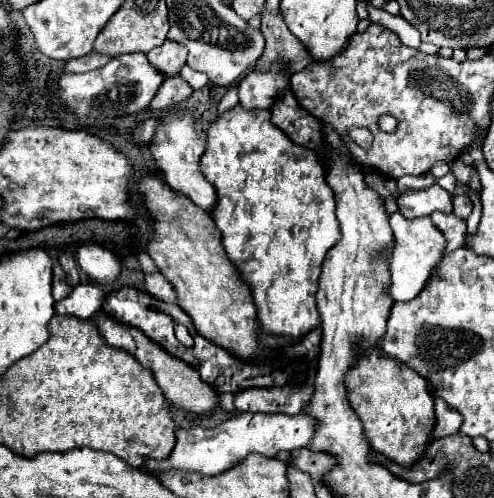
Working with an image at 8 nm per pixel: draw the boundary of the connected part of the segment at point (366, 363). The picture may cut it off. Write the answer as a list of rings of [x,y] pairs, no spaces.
[[[373,348],[357,356],[355,366],[347,372],[345,386],[349,402],[363,422],[365,436],[373,450],[403,468],[413,466],[425,454],[435,428],[435,402],[427,388],[427,380],[383,354],[381,348]]]

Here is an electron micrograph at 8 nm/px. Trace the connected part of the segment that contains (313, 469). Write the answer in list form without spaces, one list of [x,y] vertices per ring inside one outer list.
[[[293,450],[293,466],[299,470],[305,470],[315,482],[321,480],[321,476],[335,464],[335,460],[329,454],[323,452],[313,452],[313,450]]]

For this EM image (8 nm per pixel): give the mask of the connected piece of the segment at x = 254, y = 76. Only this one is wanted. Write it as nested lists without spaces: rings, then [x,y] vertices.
[[[277,62],[269,72],[253,70],[239,84],[239,102],[245,110],[253,108],[271,108],[275,94],[283,92],[289,86],[287,70]]]

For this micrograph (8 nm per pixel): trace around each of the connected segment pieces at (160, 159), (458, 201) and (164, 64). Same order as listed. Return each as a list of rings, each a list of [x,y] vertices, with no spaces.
[[[173,112],[173,114],[167,114],[159,120],[157,124],[157,130],[149,142],[149,150],[157,162],[157,166],[161,168],[167,184],[189,196],[193,200],[193,204],[201,206],[203,210],[211,212],[215,200],[217,200],[217,194],[213,190],[213,186],[205,180],[205,176],[201,174],[199,170],[199,158],[203,156],[205,152],[205,146],[201,144],[199,136],[197,136],[197,130],[195,130],[195,122],[197,118],[193,114],[179,114],[179,112]]]
[[[467,192],[453,196],[453,214],[455,216],[467,218],[471,214],[471,210],[473,210],[473,202],[469,200],[469,194]]]
[[[165,40],[161,46],[157,46],[155,50],[149,52],[151,64],[159,72],[163,72],[167,78],[173,78],[179,74],[181,66],[185,64],[185,58],[187,58],[187,48],[179,42],[171,42],[171,40]]]

